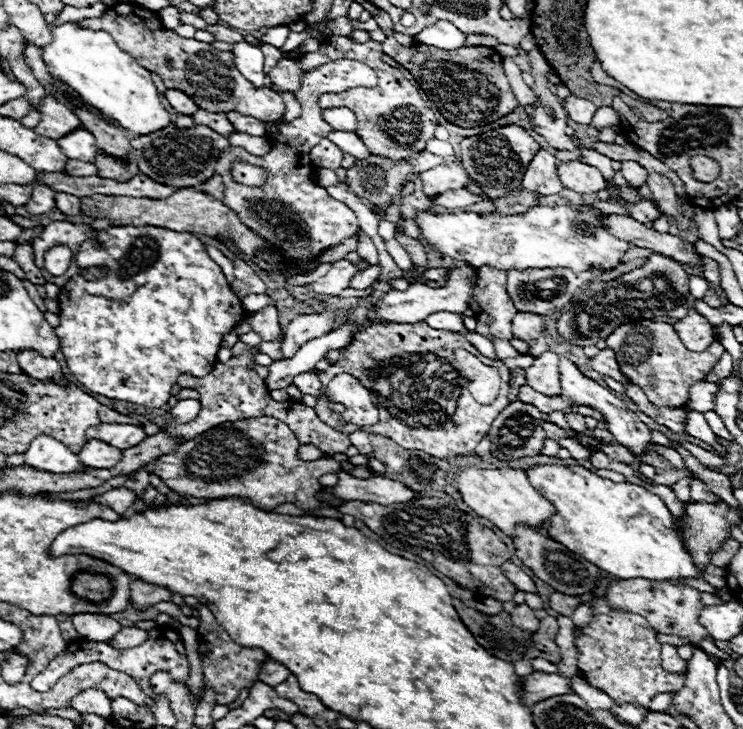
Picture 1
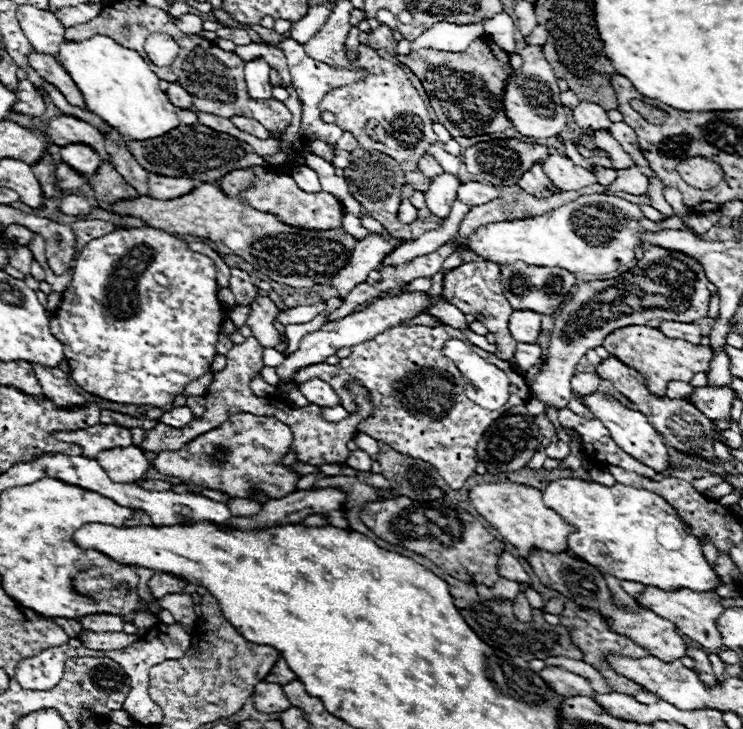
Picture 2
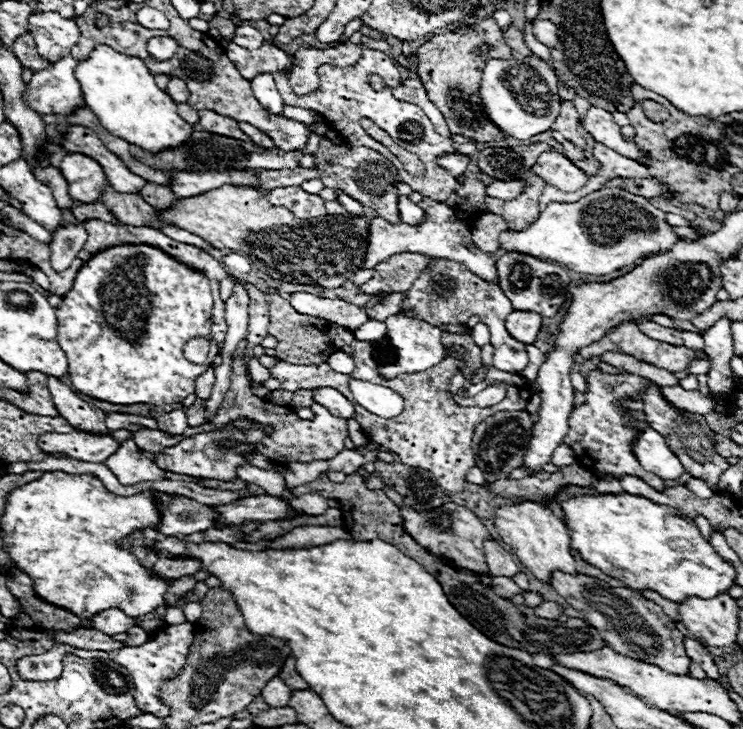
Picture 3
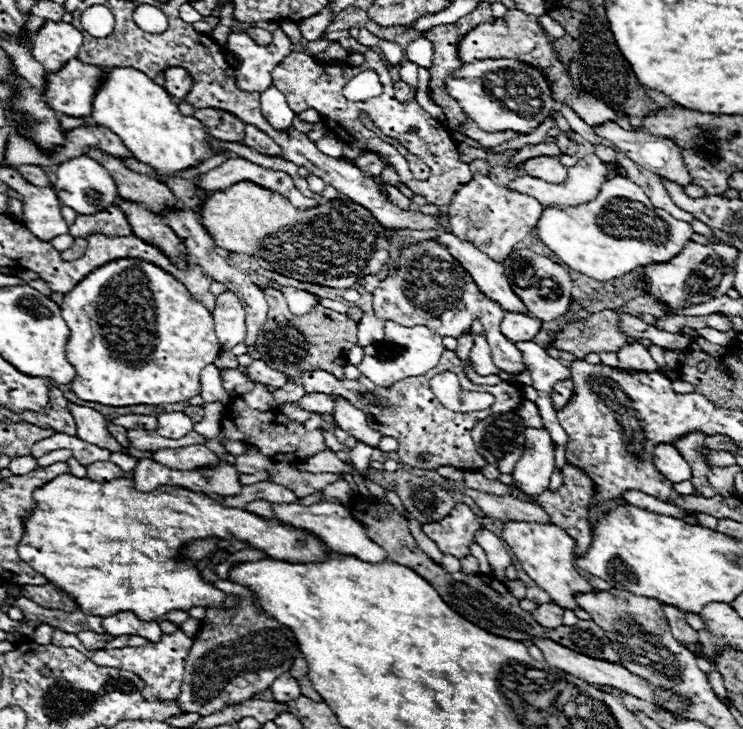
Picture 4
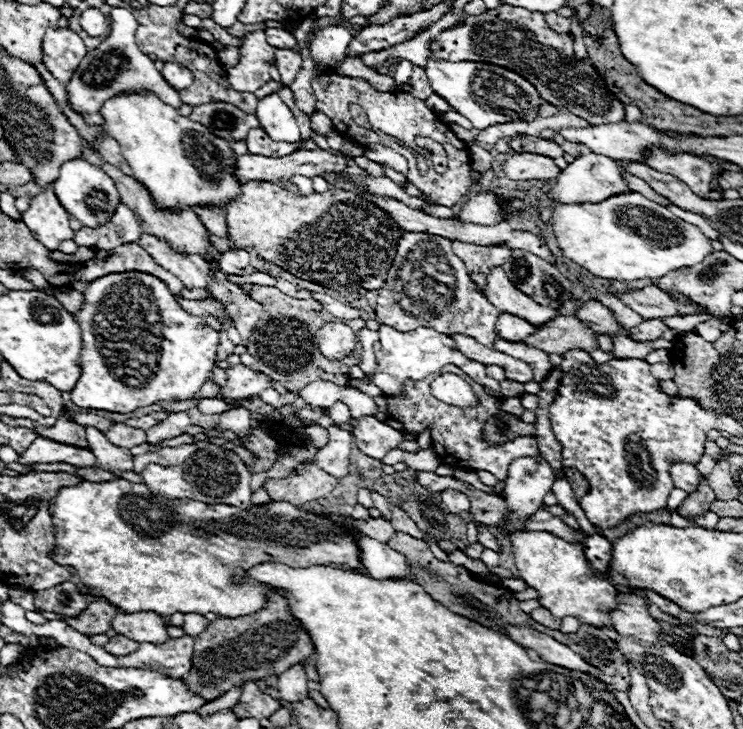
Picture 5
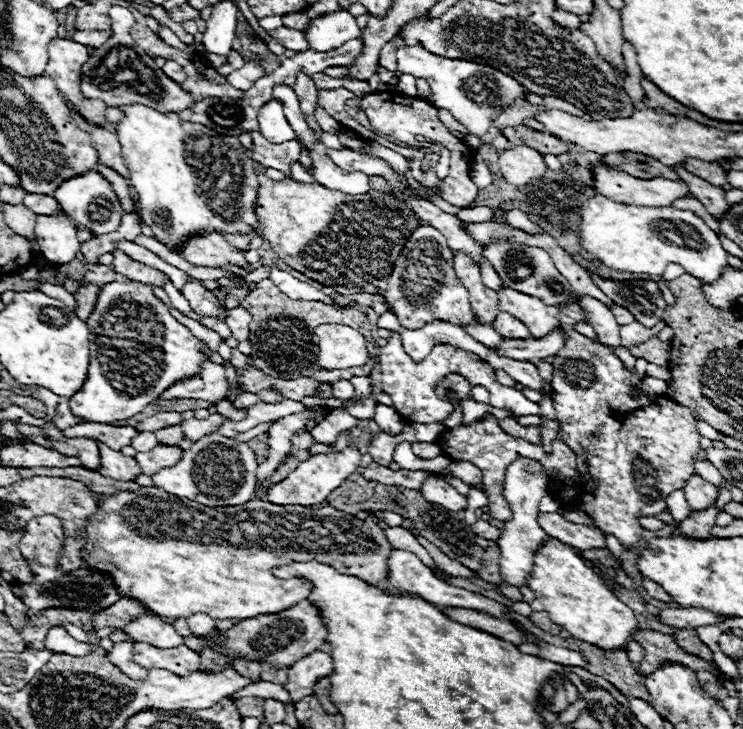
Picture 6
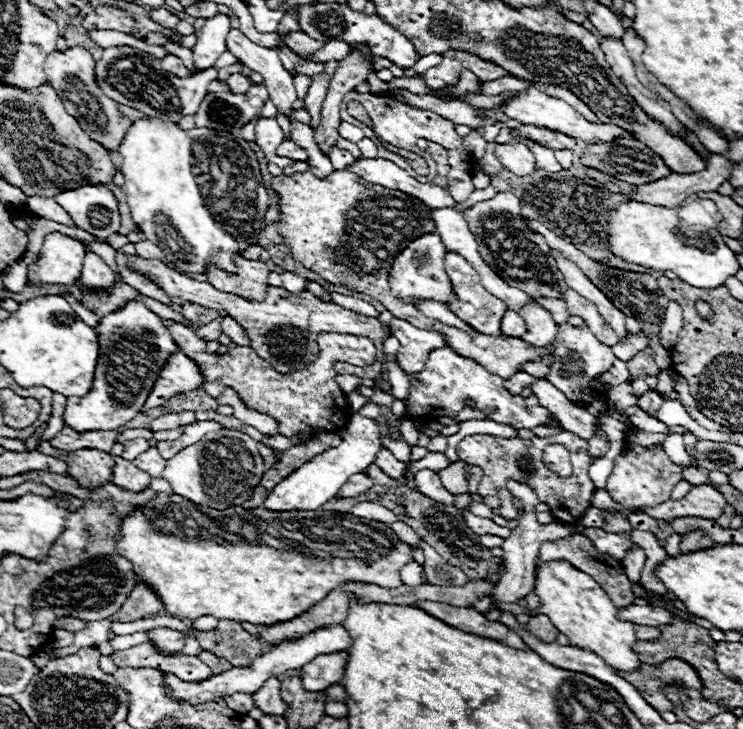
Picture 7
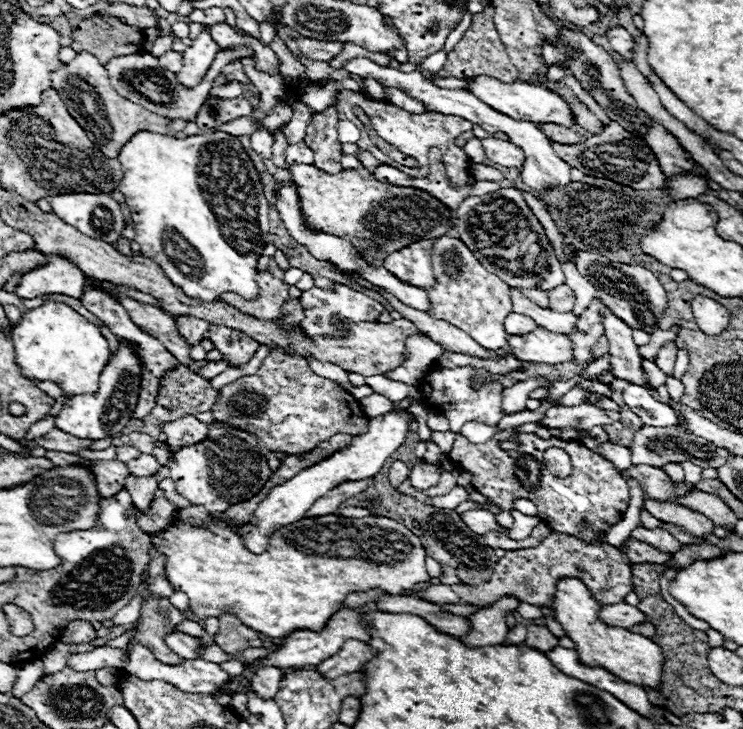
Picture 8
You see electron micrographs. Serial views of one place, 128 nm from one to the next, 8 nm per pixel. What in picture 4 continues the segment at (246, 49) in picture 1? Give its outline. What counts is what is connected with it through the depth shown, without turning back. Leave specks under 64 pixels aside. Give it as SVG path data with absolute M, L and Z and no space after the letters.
M270 86L268 90L264 90L260 94L260 106L262 106L262 116L270 122L270 126L274 126L280 132L292 128L292 120L296 114L290 110L286 98L278 88Z

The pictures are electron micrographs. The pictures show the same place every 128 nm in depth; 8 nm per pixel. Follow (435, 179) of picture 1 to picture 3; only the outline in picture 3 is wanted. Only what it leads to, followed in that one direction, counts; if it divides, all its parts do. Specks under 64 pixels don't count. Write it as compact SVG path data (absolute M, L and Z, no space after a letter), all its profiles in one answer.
M424 198L420 202L420 208L424 208L424 212L428 214L428 220L434 226L418 226L411 227L404 223L391 224L381 217L375 217L370 224L370 238L368 238L368 254L366 254L366 262L364 268L374 268L378 262L398 254L398 252L418 252L418 254L426 254L426 256L442 256L442 258L450 258L450 260L458 260L462 262L470 272L478 274L480 278L486 278L486 282L494 282L498 284L498 270L496 270L496 262L490 258L490 254L478 250L470 238L470 230L460 224L454 222L454 212L452 208L444 206L442 202L434 202L430 198Z

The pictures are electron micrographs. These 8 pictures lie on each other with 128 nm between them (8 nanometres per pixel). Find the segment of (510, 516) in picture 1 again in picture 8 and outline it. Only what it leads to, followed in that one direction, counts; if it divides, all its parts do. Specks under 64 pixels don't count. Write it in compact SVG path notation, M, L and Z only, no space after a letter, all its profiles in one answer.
M562 578L558 582L552 608L566 636L576 644L576 650L582 662L586 662L588 666L602 666L604 670L610 670L610 674L622 678L624 682L634 682L636 686L642 686L642 688L658 688L662 684L664 654L660 646L642 634L634 634L624 628L602 624L598 620L600 604L592 598L592 594L588 592L582 580Z

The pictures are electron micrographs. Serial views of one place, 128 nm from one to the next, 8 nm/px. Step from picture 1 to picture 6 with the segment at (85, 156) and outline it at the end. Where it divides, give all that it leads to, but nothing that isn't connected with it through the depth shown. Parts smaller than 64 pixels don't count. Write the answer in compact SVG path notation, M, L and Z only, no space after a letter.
M88 172L84 176L76 176L70 178L66 182L60 184L60 188L52 194L60 208L76 222L76 224L84 224L86 228L90 228L94 234L108 234L114 228L118 228L120 220L122 220L122 206L118 196L114 194L112 186L108 180L104 180L98 172Z

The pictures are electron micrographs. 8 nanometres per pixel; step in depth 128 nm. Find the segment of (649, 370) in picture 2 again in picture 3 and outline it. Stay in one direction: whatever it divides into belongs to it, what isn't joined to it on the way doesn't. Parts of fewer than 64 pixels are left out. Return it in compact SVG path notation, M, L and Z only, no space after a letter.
M622 322L618 326L614 326L614 330L610 330L610 334L606 334L604 338L600 338L598 342L586 346L584 350L580 350L578 354L582 358L590 358L590 356L600 356L604 352L624 352L624 354L632 354L636 356L638 360L646 360L658 368L664 368L664 370L670 370L670 372L680 372L684 370L694 358L706 358L704 352L700 350L690 350L686 346L672 346L672 344L666 344L666 342L658 342L658 340L652 340L648 336L644 336L638 326L634 322Z

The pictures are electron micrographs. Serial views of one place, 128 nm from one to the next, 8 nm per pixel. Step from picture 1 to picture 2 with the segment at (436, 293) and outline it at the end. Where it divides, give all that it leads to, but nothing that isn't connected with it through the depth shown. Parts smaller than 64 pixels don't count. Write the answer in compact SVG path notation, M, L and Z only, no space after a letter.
M400 294L400 296L394 296L394 298L376 300L372 306L368 306L362 312L354 312L354 314L350 314L350 316L338 320L338 322L328 322L320 330L306 334L300 340L300 348L294 354L286 356L284 362L280 366L276 366L276 372L282 380L290 380L292 372L296 372L298 368L324 362L324 358L336 354L338 348L344 348L344 346L352 348L352 346L356 346L364 340L370 340L376 334L380 334L382 330L386 330L390 326L398 326L400 320L404 320L404 318L416 318L418 312L424 312L428 308L428 304L430 304L430 300L426 298L426 294Z

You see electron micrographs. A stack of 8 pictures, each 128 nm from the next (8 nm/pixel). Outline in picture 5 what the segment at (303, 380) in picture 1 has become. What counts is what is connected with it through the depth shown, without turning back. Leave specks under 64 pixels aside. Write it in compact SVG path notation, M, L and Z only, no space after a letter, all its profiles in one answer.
M362 416L356 422L356 428L352 430L358 448L376 460L382 460L392 448L398 448L404 442L404 434L400 430L394 430L388 424L378 422L372 416Z

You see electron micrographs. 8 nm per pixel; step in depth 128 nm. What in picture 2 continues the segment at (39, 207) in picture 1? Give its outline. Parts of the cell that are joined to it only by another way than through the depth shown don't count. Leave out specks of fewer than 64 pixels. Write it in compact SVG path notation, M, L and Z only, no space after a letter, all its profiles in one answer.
M44 156L38 164L32 164L34 176L38 178L42 190L44 190L44 200L50 200L56 192L54 188L54 160L52 156Z

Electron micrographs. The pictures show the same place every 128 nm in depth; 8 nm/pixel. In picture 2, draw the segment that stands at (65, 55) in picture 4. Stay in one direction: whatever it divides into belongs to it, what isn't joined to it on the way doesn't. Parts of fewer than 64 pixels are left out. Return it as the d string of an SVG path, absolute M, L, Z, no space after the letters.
M18 6L18 22L36 52L52 56L60 52L66 28L60 24L54 12L34 6Z

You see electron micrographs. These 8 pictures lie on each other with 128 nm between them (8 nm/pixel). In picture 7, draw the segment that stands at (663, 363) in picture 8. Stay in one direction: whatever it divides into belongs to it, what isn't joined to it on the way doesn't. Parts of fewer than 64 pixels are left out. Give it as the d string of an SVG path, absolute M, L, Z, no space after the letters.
M662 368L660 370L658 392L672 392L672 368Z

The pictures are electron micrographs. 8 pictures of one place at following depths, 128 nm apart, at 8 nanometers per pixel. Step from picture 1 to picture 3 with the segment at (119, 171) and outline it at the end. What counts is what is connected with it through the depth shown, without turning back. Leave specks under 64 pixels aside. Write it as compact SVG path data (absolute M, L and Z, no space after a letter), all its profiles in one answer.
M106 186L100 198L102 204L110 208L110 212L122 222L122 224L132 224L132 226L150 226L160 230L164 224L158 220L156 210L150 208L138 194L120 194L114 188Z

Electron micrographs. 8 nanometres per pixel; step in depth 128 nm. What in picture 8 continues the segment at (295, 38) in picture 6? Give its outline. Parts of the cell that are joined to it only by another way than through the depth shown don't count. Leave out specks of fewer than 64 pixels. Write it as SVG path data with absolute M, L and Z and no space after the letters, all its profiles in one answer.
M300 36L296 42L298 42L302 54L306 54L312 60L324 60L324 62L330 62L332 58L336 58L340 54L340 50L344 48L342 42L322 42L322 40L312 40L312 38L304 38L304 36Z

